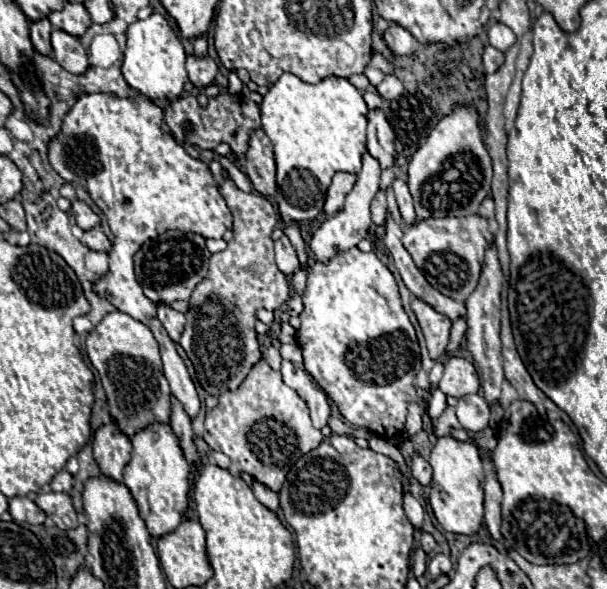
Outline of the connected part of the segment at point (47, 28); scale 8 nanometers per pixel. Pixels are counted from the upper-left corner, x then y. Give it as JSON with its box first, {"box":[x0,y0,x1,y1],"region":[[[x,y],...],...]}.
{"box":[31,18,53,56],"region":[[[47,18],[39,22],[31,22],[31,42],[35,50],[43,56],[53,56],[51,54],[51,32],[53,32],[53,26]]]}

